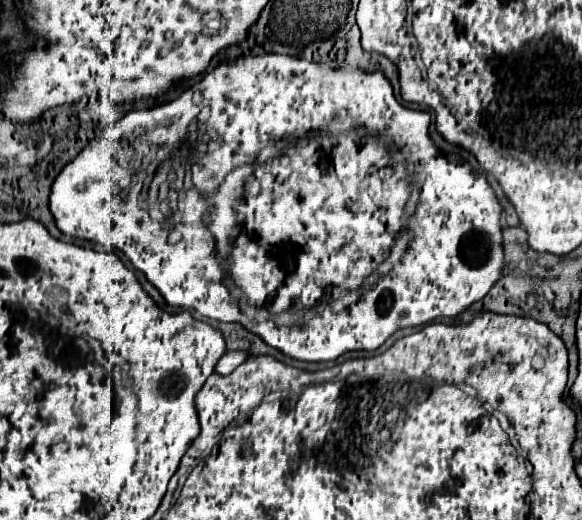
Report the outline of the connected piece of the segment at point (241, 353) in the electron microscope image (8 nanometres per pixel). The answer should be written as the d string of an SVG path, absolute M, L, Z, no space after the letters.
M232 350L232 352L226 352L220 362L216 364L216 372L220 374L230 374L236 366L240 366L244 360L248 358L248 350Z

